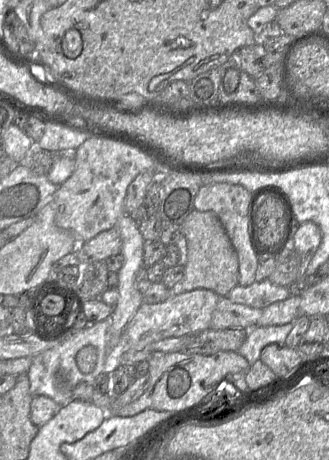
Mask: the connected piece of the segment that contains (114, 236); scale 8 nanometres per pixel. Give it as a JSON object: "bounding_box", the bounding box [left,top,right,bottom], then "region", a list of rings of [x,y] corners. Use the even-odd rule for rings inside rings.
{"bounding_box":[72,228,122,265],"region":[[[116,228],[105,230],[86,242],[79,242],[72,251],[76,254],[80,265],[89,264],[121,253],[122,240]]]}

